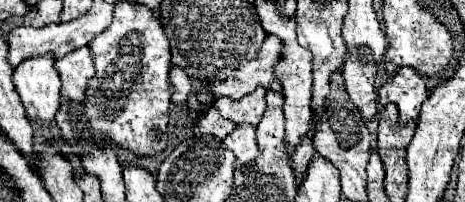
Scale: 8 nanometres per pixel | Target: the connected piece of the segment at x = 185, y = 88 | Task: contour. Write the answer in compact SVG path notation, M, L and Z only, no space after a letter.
M173 66L171 68L171 84L173 84L173 96L171 102L177 106L185 106L185 98L193 92L193 90L201 90L201 86L205 86L203 80L197 78L189 78L185 74L185 70Z

